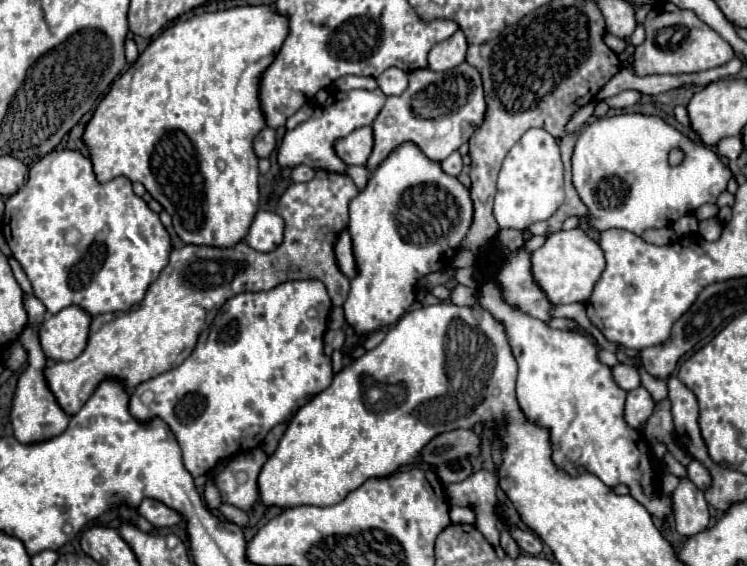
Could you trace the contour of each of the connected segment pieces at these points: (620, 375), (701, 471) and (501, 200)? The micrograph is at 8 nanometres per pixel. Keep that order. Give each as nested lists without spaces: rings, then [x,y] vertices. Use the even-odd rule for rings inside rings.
[[[617,365],[617,367],[613,367],[613,377],[615,377],[617,385],[621,385],[625,391],[641,387],[641,379],[639,379],[639,373],[635,367]]]
[[[691,461],[691,463],[689,463],[687,475],[689,475],[689,479],[697,485],[699,491],[707,491],[707,489],[711,487],[711,483],[713,483],[709,471],[707,471],[699,461]]]
[[[529,129],[507,153],[501,165],[493,217],[499,229],[525,231],[529,225],[553,217],[563,199],[563,163],[559,157],[559,147],[545,129]]]

